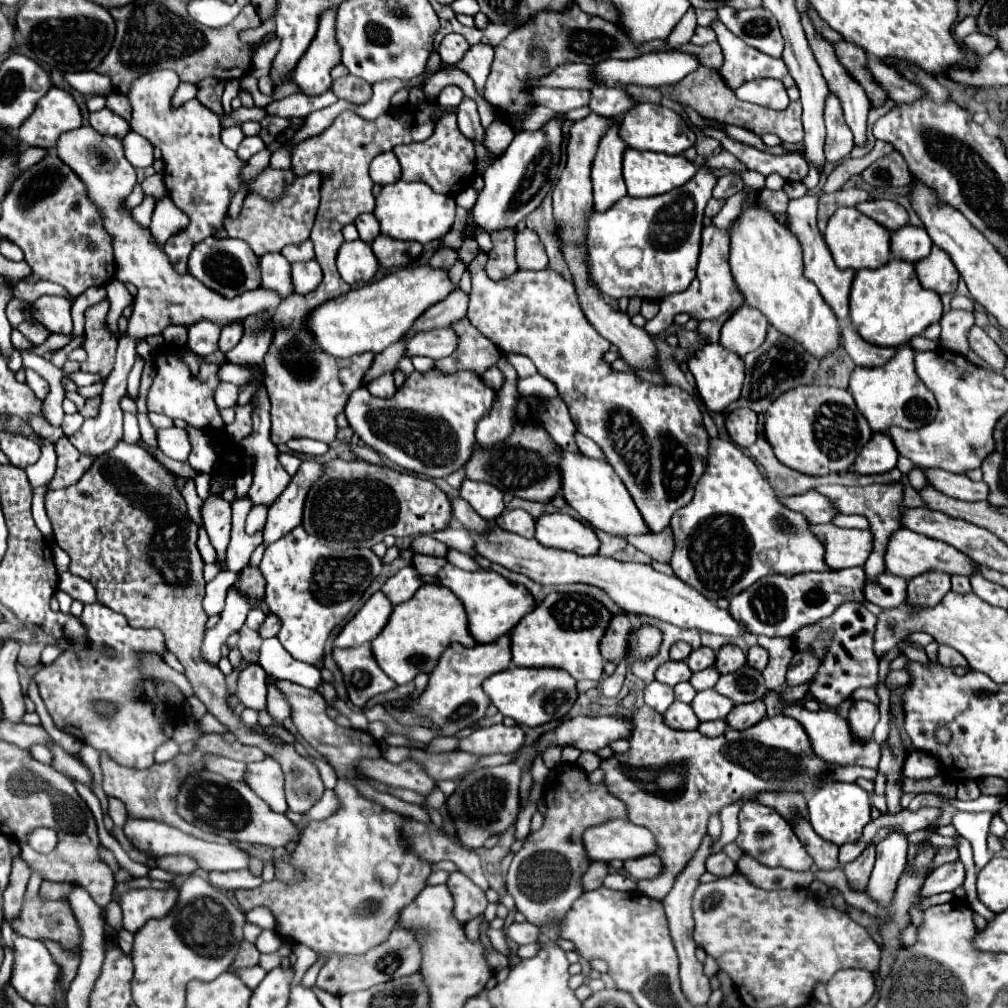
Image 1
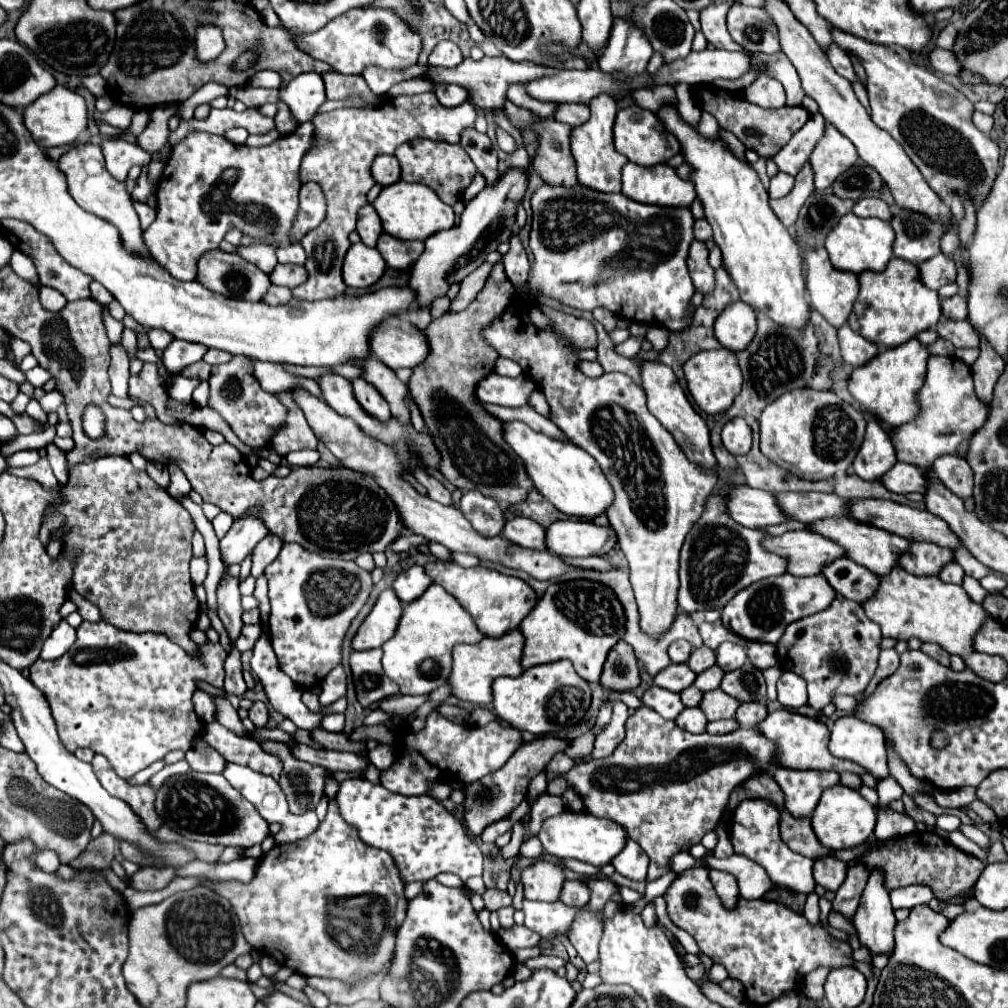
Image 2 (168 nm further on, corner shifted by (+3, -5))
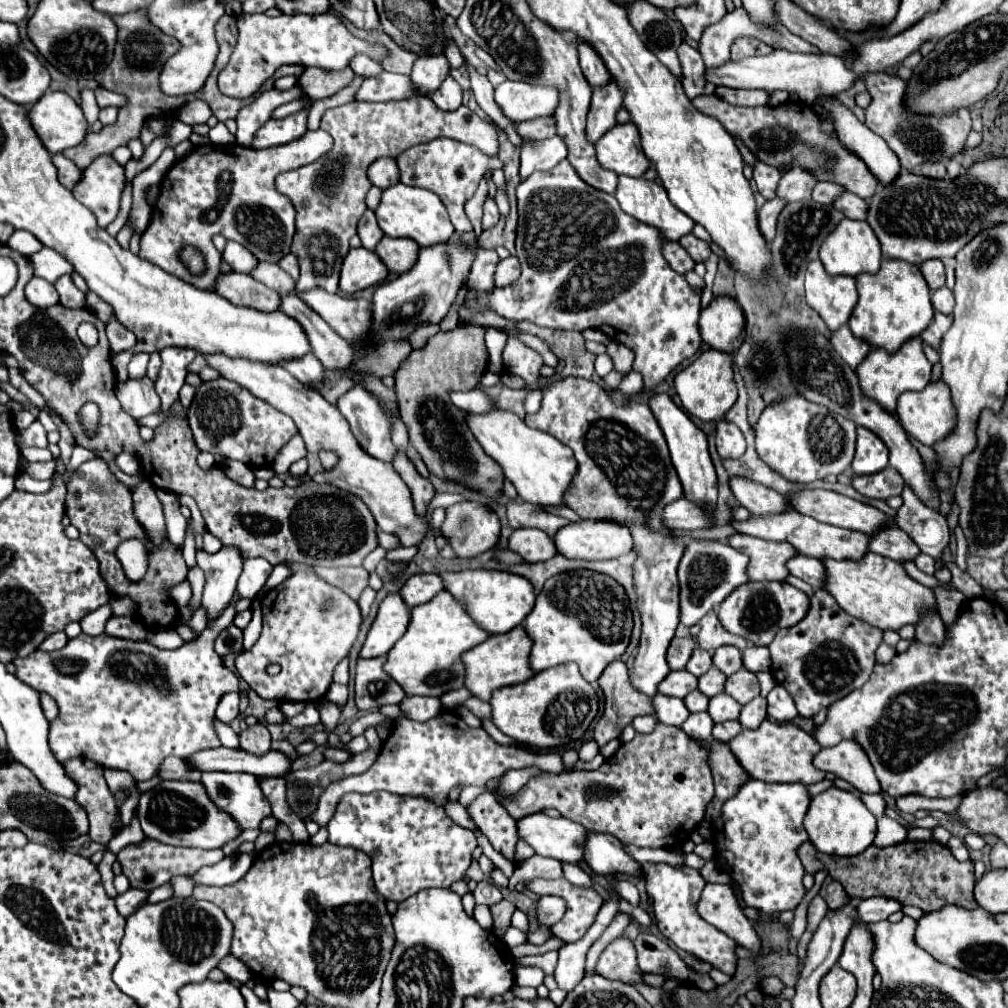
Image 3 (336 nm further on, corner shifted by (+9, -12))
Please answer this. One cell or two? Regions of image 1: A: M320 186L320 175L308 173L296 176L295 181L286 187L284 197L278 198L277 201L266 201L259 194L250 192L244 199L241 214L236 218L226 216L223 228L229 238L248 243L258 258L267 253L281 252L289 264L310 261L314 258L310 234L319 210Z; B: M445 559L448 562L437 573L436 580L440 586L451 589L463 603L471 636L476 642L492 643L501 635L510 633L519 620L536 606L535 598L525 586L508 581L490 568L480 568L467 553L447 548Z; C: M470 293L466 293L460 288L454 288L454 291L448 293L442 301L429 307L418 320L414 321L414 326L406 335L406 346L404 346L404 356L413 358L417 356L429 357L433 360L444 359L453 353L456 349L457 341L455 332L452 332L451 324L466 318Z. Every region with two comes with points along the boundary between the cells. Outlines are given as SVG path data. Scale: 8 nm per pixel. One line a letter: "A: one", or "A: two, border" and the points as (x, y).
A: two, border (309, 239), (287, 244), (281, 251)
B: two, border (448, 562), (466, 570), (480, 568)
C: two, border (449, 326), (418, 330), (406, 338)

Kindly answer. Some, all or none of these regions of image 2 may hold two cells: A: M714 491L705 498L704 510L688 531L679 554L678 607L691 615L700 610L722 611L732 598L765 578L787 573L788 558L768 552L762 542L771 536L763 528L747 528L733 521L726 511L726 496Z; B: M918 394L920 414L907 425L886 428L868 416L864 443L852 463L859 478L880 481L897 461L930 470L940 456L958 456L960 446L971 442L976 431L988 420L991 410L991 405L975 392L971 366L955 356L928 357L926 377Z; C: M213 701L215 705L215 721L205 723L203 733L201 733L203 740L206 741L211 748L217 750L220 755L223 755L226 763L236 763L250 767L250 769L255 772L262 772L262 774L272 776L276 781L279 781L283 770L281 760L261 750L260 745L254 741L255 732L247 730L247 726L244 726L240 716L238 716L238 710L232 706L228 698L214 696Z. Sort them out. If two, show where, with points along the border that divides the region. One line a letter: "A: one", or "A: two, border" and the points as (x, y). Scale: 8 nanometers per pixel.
A: one
B: two, border (887, 428), (886, 433), (892, 442), (897, 460)
C: two, border (214, 721), (225, 726), (239, 737), (253, 741)

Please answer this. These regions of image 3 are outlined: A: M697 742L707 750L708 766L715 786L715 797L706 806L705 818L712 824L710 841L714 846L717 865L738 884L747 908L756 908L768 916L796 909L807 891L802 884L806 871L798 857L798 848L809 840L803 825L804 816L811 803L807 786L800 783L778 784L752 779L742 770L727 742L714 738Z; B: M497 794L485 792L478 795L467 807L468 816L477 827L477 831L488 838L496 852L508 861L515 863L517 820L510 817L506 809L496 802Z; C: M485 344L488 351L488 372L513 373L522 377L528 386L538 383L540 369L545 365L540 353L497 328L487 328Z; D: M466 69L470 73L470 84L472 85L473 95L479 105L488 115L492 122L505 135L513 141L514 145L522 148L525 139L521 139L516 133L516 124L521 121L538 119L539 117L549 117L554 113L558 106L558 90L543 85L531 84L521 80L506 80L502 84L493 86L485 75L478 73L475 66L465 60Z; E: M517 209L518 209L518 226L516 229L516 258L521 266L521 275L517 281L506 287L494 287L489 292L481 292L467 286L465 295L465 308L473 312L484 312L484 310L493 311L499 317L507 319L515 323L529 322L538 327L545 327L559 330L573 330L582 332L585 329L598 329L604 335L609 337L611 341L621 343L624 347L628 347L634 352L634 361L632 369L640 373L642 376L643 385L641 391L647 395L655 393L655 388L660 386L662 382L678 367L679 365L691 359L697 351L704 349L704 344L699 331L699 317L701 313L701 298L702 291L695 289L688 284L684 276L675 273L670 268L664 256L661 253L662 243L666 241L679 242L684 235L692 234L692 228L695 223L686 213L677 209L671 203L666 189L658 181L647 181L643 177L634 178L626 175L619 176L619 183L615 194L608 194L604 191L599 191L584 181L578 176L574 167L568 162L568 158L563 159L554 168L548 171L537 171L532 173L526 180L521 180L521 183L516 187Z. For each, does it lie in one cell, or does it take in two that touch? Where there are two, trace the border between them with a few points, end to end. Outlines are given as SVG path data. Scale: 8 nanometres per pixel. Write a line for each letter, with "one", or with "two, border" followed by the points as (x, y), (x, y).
A: two, border (751, 778), (747, 779), (721, 806), (720, 813), (711, 822)
B: one
C: two, border (510, 336), (505, 341), (501, 353), (502, 368), (504, 370)
D: two, border (494, 86), (493, 100), (501, 112), (515, 124)
E: two, border (615, 194), (617, 203), (623, 211), (643, 223), (649, 224), (659, 233), (663, 241)

